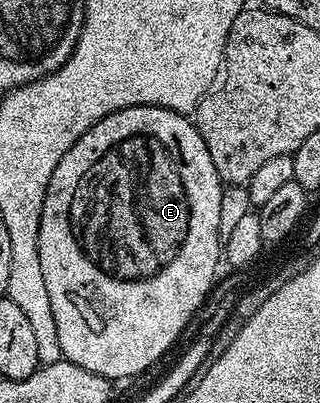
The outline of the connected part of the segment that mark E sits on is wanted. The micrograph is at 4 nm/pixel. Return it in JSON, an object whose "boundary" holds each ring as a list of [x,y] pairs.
{"boundary":[[[133,105],[121,109],[100,119],[100,123],[84,131],[84,135],[72,143],[64,159],[56,163],[56,171],[52,171],[52,179],[44,195],[38,236],[44,287],[48,287],[48,300],[52,303],[52,315],[56,319],[56,336],[60,338],[60,351],[65,360],[76,363],[76,367],[84,367],[84,371],[92,371],[118,383],[121,377],[134,377],[152,368],[174,344],[179,344],[184,327],[188,327],[192,315],[207,304],[206,296],[218,273],[218,261],[220,265],[224,257],[224,242],[220,237],[220,199],[223,190],[224,182],[218,177],[212,155],[208,155],[208,147],[204,147],[204,139],[200,139],[200,131],[196,131],[193,120],[171,109],[161,109],[158,105]]]}

